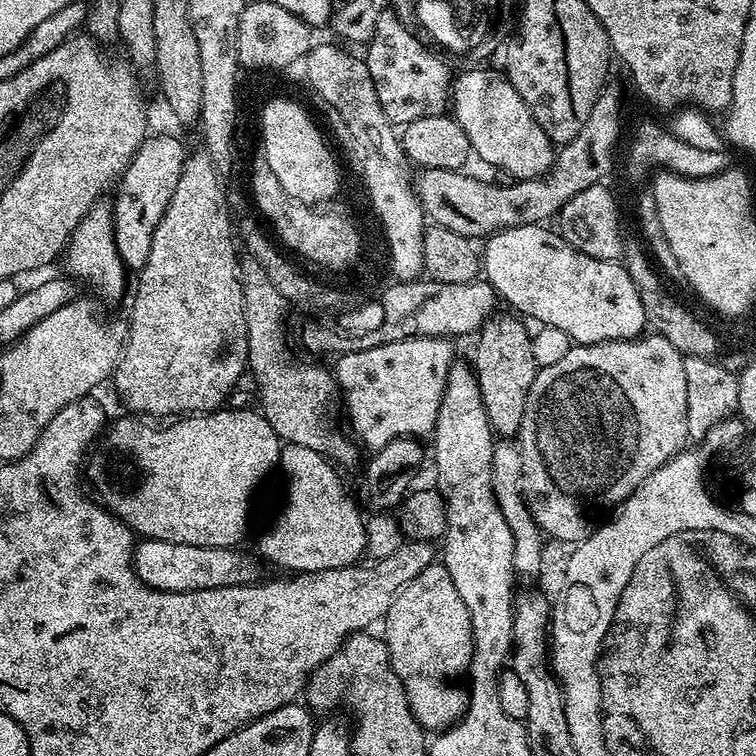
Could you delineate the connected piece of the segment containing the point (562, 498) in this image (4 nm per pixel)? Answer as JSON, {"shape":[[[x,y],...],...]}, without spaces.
{"shape":[[[659,334],[641,335],[635,340],[611,340],[601,344],[576,344],[554,366],[539,369],[526,394],[526,410],[522,414],[518,441],[520,440],[520,488],[524,491],[523,503],[535,520],[537,527],[545,537],[553,536],[556,540],[565,540],[568,546],[575,546],[593,532],[592,519],[599,514],[600,508],[615,509],[633,496],[662,467],[689,443],[688,419],[686,418],[686,370],[684,356]]]}

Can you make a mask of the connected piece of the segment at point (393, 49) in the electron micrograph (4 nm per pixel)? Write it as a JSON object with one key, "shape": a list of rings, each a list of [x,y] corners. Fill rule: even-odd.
{"shape":[[[389,10],[378,18],[378,26],[366,45],[366,63],[374,90],[378,90],[378,102],[382,102],[382,110],[394,126],[441,115],[449,107],[454,83],[454,72],[444,65],[443,58],[435,56],[412,31],[395,12]]]}

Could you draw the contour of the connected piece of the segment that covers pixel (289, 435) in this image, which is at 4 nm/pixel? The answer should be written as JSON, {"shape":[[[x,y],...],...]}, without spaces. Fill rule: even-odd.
{"shape":[[[248,258],[243,261],[240,268],[240,281],[244,295],[246,330],[248,331],[248,368],[256,375],[256,384],[260,387],[259,411],[263,412],[270,422],[270,426],[274,426],[281,441],[298,446],[310,446],[310,450],[318,450],[323,456],[340,466],[354,463],[357,445],[347,435],[344,437],[342,433],[336,432],[335,426],[332,425],[332,399],[335,396],[337,399],[338,396],[335,375],[329,369],[327,372],[320,364],[307,364],[306,361],[299,360],[288,349],[290,305],[287,300],[282,298],[282,294],[278,294],[278,286],[274,286],[274,282],[270,282],[266,270],[262,270],[262,266],[256,260]]]}

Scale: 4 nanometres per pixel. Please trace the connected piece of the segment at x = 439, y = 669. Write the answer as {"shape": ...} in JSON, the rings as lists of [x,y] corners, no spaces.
{"shape":[[[434,562],[430,566],[426,566],[426,570],[422,570],[422,574],[418,574],[418,578],[412,580],[412,588],[408,588],[408,592],[402,593],[404,596],[400,593],[396,595],[387,616],[382,621],[382,627],[384,627],[382,639],[388,645],[388,657],[392,663],[392,668],[398,674],[398,678],[404,687],[404,692],[408,695],[408,705],[414,718],[422,729],[432,734],[439,734],[444,729],[452,727],[463,716],[464,711],[468,709],[467,691],[463,687],[459,688],[456,684],[447,684],[447,680],[452,680],[455,676],[463,677],[467,673],[468,665],[472,662],[472,623],[470,622],[470,610],[466,610],[466,602],[462,602],[462,594],[458,594],[458,590],[454,586],[454,578],[450,578],[450,574],[444,569],[443,563],[440,562]]]}

